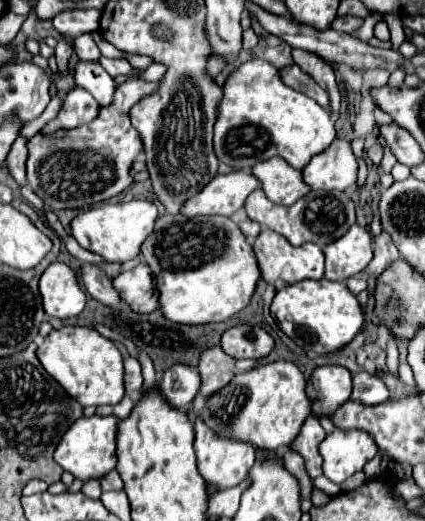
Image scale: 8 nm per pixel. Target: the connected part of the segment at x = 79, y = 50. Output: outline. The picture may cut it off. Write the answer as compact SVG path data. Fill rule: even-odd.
M82 34L80 38L74 40L74 48L80 60L88 60L88 62L96 62L100 58L100 50L92 38L92 34Z

